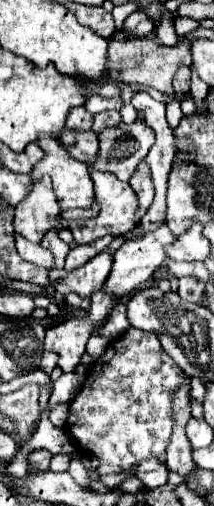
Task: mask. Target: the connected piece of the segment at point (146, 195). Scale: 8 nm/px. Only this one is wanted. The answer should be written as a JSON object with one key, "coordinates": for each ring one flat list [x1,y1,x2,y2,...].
{"coordinates":[[145,161,139,163,139,169,137,169,135,175,129,179,129,185,133,187,133,191,137,193,137,199,139,199,139,207,137,207,137,211,135,211,137,227,135,227,135,231,131,231,131,233,137,235,139,223,141,223,141,219,143,219,143,215,147,213,147,209,149,209,149,205,151,205,151,201,153,201,153,195,155,195,153,181,151,181,151,173,149,173]]}

